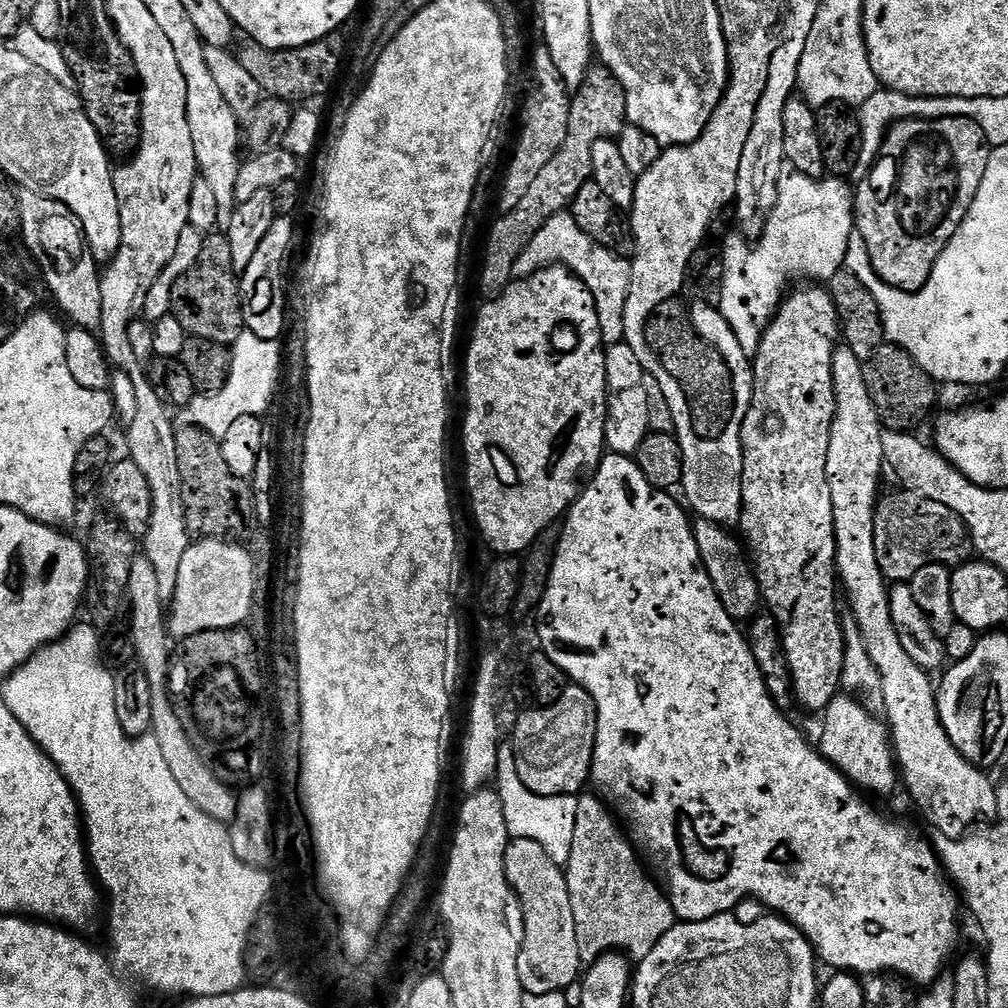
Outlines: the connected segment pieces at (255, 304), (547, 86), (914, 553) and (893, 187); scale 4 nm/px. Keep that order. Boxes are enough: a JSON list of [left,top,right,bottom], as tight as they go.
[[239,216,293,341],[500,46,570,213],[874,491,973,582],[854,116,990,292]]

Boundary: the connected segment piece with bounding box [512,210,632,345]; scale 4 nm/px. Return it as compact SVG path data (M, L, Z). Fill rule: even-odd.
M565 210L554 214L534 238L518 254L518 262L514 262L513 277L518 280L530 278L543 268L568 268L579 280L584 281L586 290L594 298L594 306L598 310L598 322L600 323L600 333L604 336L605 345L619 344L624 340L626 330L626 298L630 294L630 282L632 281L632 261L625 258L623 260L619 251L602 246L598 241L592 240L578 222L574 222L571 211Z

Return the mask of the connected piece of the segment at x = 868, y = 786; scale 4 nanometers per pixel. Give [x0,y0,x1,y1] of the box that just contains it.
[818,694,898,796]

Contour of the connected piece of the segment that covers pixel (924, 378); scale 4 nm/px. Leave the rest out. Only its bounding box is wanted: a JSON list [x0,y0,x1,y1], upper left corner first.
[863,342,937,432]

